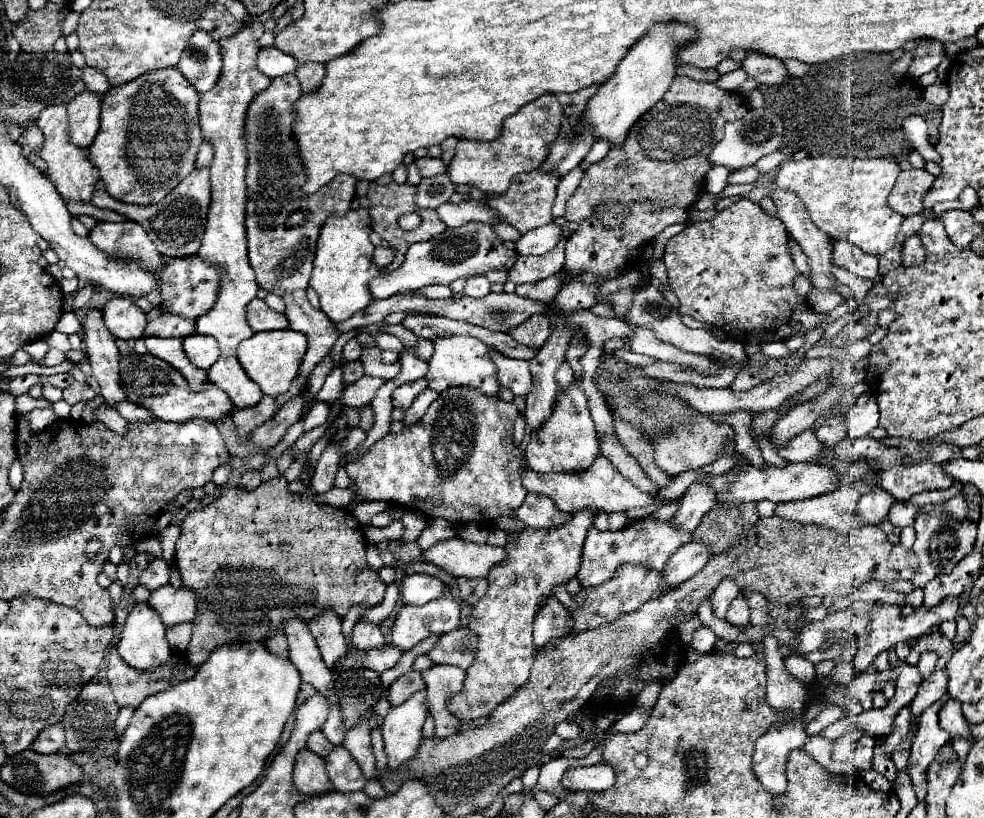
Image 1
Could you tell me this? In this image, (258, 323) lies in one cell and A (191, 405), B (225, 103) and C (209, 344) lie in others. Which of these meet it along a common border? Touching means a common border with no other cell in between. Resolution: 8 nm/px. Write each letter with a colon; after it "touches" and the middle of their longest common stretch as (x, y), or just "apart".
A: apart
B: touches (246, 317)
C: apart

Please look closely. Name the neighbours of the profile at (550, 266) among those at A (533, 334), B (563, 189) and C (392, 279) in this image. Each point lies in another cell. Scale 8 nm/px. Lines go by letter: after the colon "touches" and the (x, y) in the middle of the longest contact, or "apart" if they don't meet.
A: apart
B: apart
C: touches (514, 264)

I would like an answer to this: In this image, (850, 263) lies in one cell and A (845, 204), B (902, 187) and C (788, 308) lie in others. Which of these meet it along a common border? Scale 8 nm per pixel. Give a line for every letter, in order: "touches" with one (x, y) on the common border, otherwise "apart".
A: touches (857, 246)
B: apart
C: apart

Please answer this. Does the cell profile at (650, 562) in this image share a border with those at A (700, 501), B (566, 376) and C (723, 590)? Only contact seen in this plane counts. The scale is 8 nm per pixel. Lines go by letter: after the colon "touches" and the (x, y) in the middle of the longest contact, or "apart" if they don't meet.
A: touches (679, 528)
B: apart
C: apart

